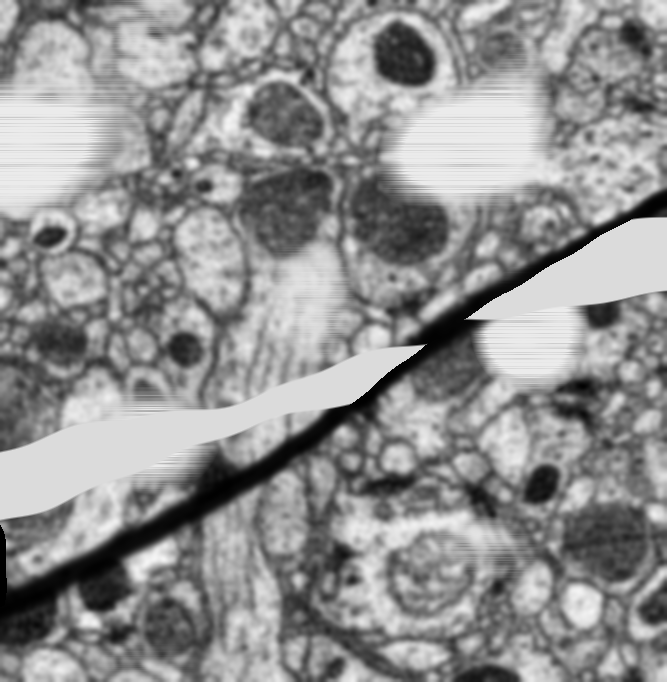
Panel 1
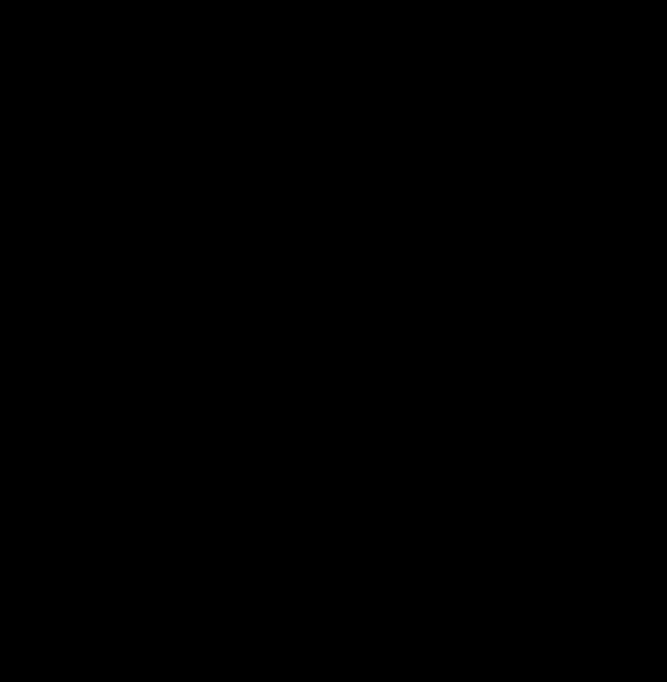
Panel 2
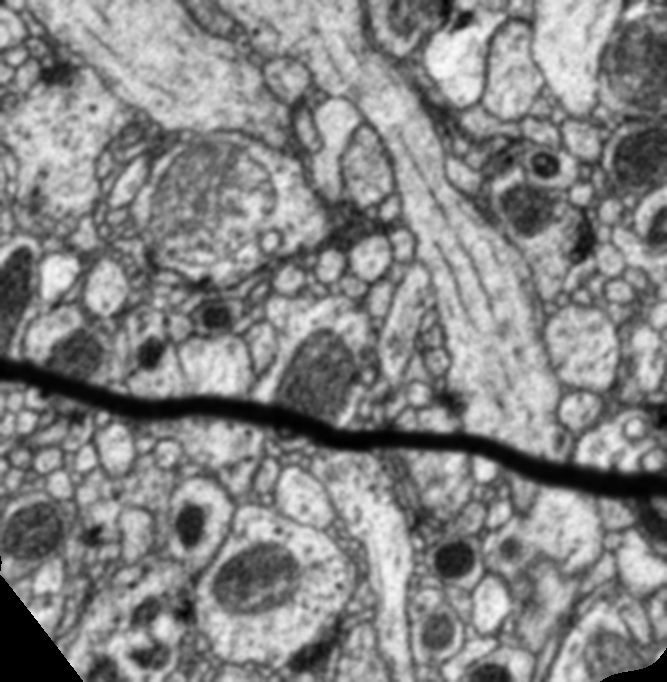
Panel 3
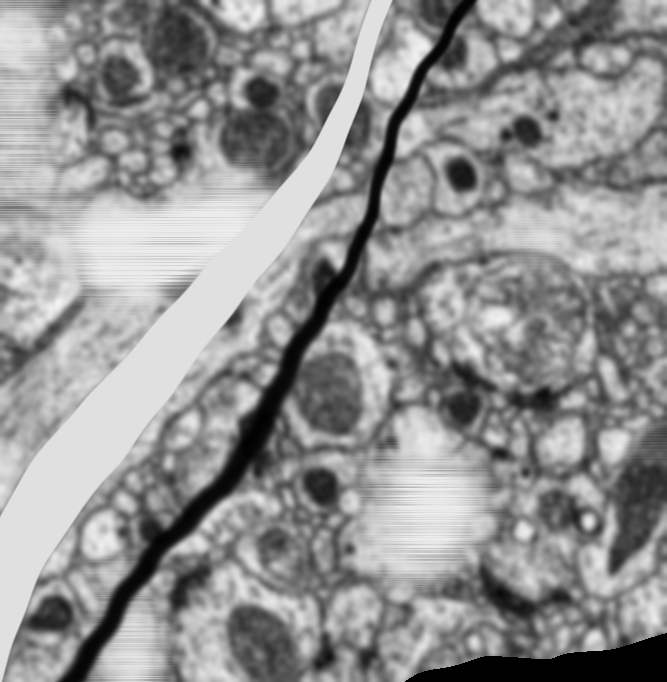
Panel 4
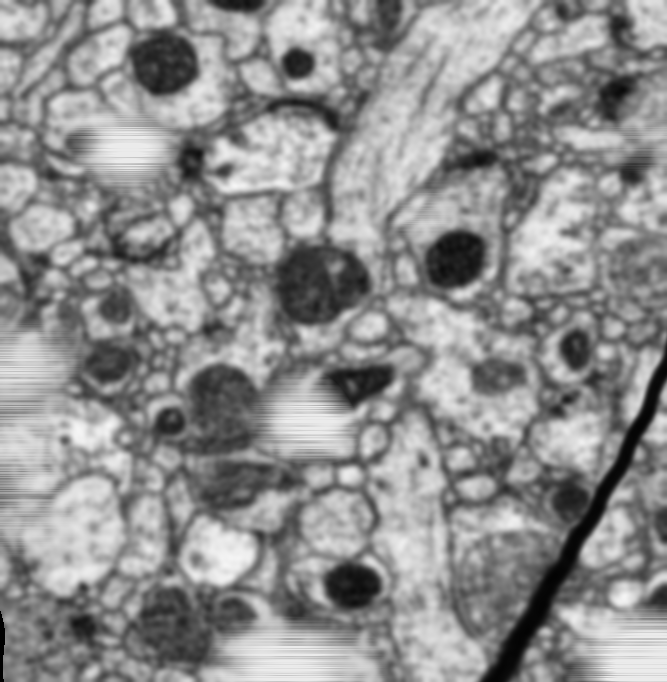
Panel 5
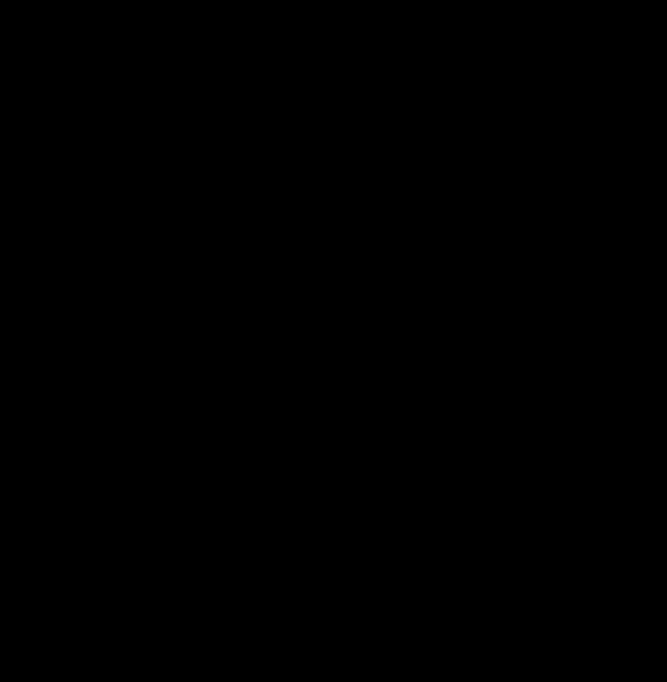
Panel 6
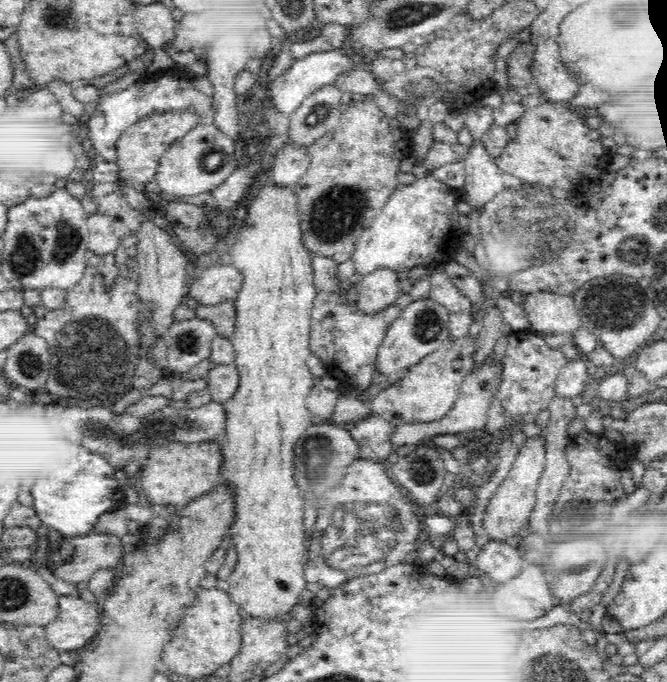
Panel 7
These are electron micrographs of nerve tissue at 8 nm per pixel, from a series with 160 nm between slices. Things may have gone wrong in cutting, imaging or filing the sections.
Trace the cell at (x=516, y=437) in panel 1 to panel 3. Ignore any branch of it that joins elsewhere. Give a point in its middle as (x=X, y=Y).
(x=222, y=373)

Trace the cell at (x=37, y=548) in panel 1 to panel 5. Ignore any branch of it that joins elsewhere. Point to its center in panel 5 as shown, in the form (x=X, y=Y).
(x=71, y=544)

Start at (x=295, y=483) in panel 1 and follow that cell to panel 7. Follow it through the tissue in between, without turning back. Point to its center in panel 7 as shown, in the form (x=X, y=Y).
(x=176, y=474)

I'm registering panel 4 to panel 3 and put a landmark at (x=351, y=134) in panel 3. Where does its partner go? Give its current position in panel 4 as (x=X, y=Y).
(x=432, y=178)

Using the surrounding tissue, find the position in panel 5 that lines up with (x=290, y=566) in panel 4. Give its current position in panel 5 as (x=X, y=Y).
(x=641, y=269)

